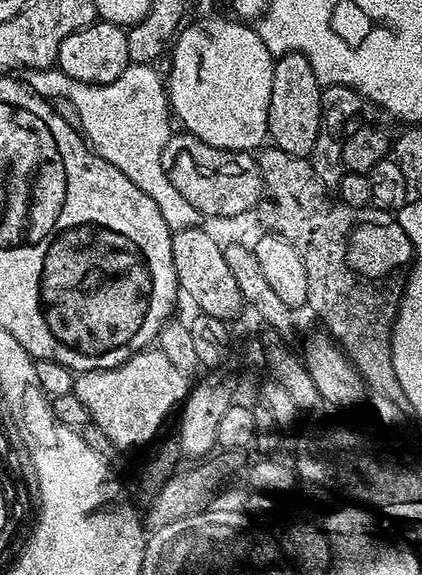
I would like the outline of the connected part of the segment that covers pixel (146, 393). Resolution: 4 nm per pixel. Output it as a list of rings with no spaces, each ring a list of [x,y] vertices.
[[[149,346],[116,368],[79,373],[76,376],[74,391],[78,400],[86,406],[91,423],[93,425],[96,423],[95,427],[98,431],[106,434],[108,444],[111,447],[140,448],[143,444],[149,443],[148,445],[151,445],[161,435],[161,433],[159,434],[160,427],[171,416],[173,419],[174,413],[187,398],[189,387],[190,380],[186,373],[178,370],[178,366],[174,366],[174,362],[170,362],[170,358],[166,358],[166,354],[161,352],[159,347]]]

